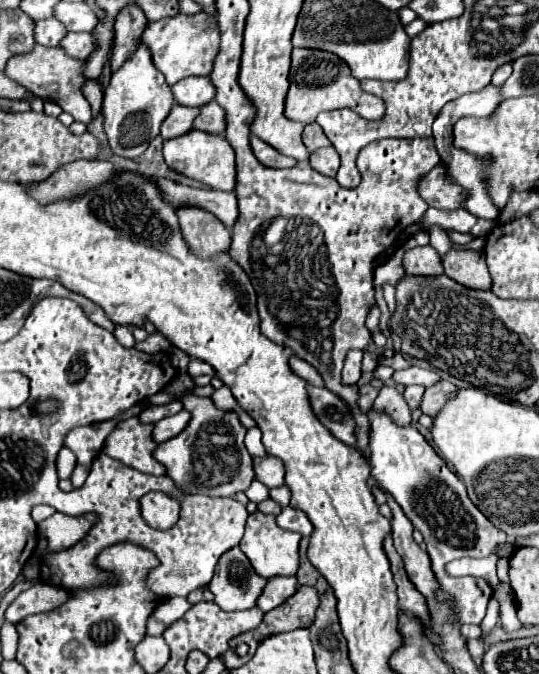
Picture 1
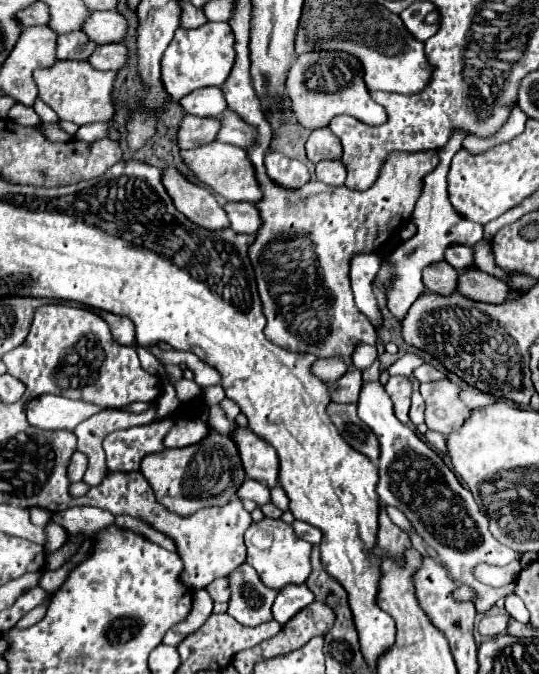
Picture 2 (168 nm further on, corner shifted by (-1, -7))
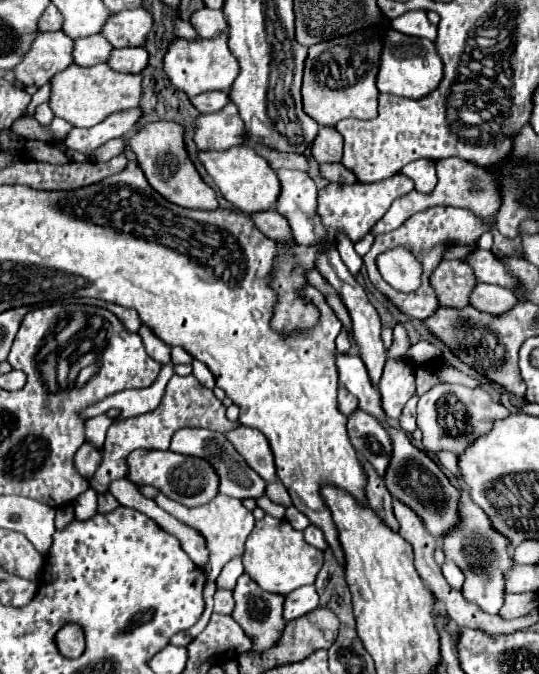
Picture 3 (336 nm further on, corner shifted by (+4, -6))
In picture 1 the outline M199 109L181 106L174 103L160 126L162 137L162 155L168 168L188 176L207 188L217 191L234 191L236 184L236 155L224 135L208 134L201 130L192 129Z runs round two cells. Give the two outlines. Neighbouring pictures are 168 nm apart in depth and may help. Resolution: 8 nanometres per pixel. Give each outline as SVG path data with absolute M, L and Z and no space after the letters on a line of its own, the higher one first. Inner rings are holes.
M174 103L171 111L167 113L160 126L162 140L169 140L186 134L192 129L195 118L199 115L199 109L181 106Z
M191 129L182 136L162 142L162 155L168 168L188 176L207 188L217 191L234 191L236 184L236 155L224 135L208 134L201 130Z

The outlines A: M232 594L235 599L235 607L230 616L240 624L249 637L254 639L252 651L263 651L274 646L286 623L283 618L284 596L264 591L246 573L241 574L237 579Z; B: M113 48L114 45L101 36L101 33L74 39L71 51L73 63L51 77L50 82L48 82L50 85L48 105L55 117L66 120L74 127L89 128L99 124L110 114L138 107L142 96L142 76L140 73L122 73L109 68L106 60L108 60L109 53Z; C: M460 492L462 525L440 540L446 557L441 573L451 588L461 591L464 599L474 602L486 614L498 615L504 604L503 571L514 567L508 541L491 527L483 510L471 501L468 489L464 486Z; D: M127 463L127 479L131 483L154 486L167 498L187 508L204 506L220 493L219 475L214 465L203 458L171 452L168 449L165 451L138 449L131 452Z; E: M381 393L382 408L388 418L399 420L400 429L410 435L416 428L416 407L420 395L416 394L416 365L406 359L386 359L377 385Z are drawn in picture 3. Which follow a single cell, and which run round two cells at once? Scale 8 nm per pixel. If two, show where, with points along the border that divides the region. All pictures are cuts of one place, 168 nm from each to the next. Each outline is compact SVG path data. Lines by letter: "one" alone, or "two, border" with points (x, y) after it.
A: one
B: two, border (73, 63), (83, 66), (100, 62), (105, 63)
C: two, border (446, 559), (450, 559), (464, 575), (461, 590)
D: one
E: two, border (415, 394), (404, 404), (399, 419)

